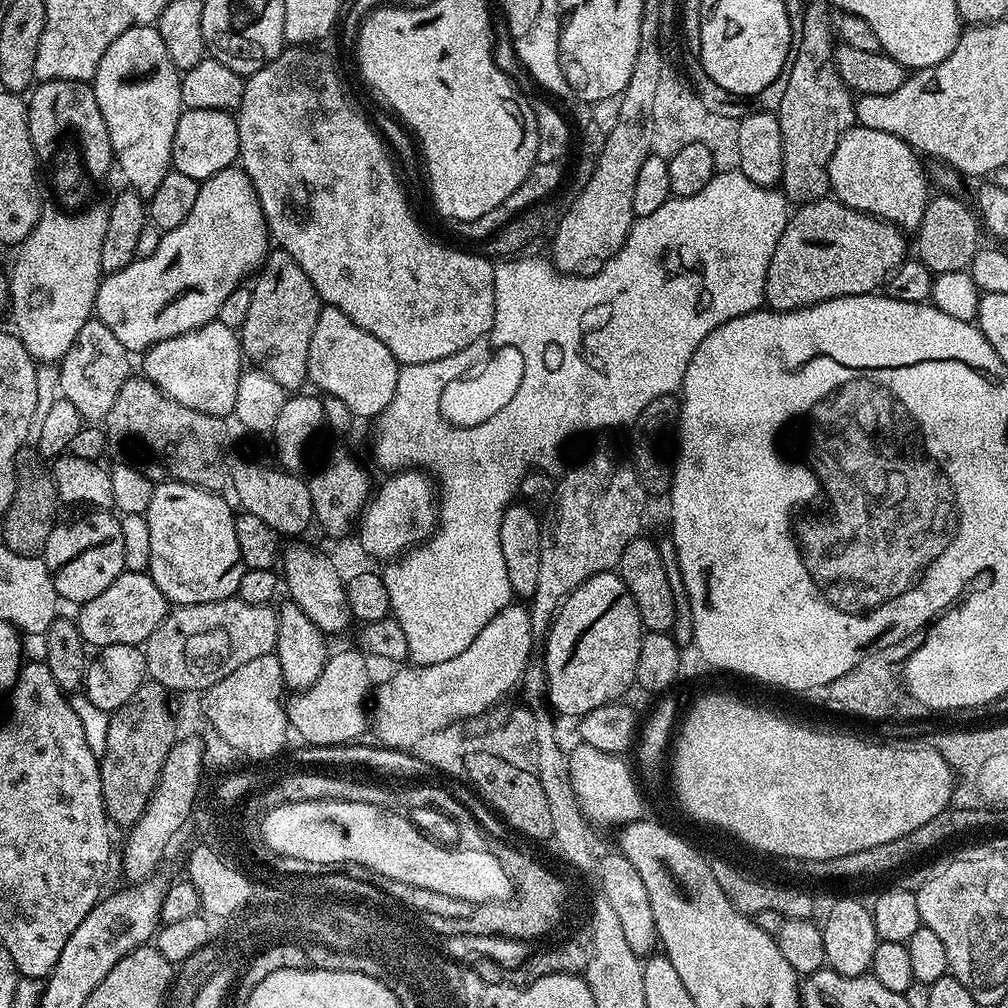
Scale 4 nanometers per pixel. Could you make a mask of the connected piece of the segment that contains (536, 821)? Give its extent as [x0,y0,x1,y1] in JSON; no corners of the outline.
[462,754,552,840]

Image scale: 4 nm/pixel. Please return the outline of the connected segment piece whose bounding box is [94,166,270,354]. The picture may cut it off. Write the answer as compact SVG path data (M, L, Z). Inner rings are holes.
M239 166L227 168L201 183L200 189L198 190L198 199L194 202L190 214L186 214L186 222L182 222L182 226L174 226L174 230L163 233L158 242L158 250L154 250L154 254L150 254L150 258L131 260L122 270L109 272L101 279L100 285L98 286L98 294L96 295L95 319L101 320L106 326L110 326L114 338L118 338L118 342L122 342L122 346L126 346L129 353L136 354L137 352L137 354L143 354L149 348L153 348L155 344L162 342L166 338L174 338L178 334L186 334L198 326L209 324L210 321L217 319L226 298L229 298L230 294L233 294L236 288L241 287L249 277L259 272L269 251L270 237L268 235L268 221L264 218L264 211L260 205L260 199L256 197L256 191L250 182L250 178L244 173L243 168Z

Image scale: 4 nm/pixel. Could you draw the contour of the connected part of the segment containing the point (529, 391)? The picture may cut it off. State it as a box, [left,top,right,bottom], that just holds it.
[372,170,790,665]

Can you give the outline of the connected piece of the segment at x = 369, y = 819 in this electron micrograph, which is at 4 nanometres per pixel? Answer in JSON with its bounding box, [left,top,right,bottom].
[258,800,514,904]

